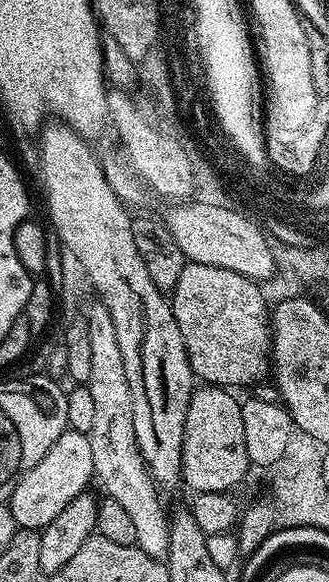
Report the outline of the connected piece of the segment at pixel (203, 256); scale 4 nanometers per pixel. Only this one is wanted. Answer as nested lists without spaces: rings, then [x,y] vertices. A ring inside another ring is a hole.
[[[196,200],[174,206],[177,207],[169,214],[167,229],[188,261],[211,264],[215,268],[227,268],[231,272],[239,272],[239,276],[254,280],[274,277],[273,250],[269,247],[271,242],[257,222],[229,208],[215,208]]]

